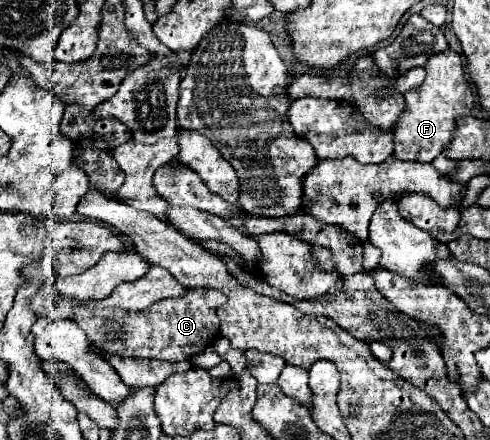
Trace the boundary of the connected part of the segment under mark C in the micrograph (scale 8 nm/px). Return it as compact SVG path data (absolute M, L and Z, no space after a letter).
M192 288L180 298L167 298L155 302L144 312L122 312L116 308L104 310L74 310L76 324L86 332L88 340L104 348L110 354L130 356L130 358L146 358L146 360L168 360L182 362L204 350L214 342L220 330L220 318L216 316L216 308L226 302L222 292L210 288Z

